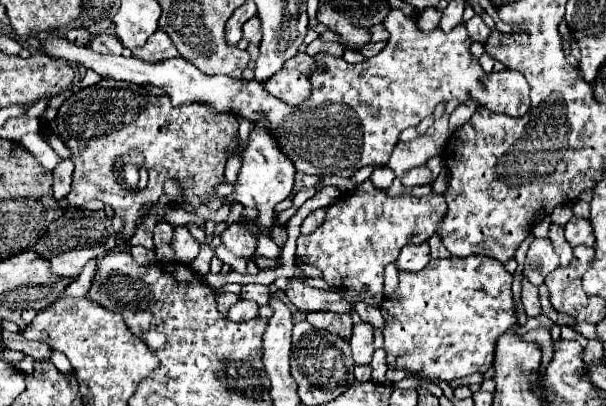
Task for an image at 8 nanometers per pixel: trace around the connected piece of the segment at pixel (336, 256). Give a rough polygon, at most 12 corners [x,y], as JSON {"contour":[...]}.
{"contour":[[370,180],[326,208],[296,258],[334,288],[384,294],[386,264],[436,234],[440,194]]}

